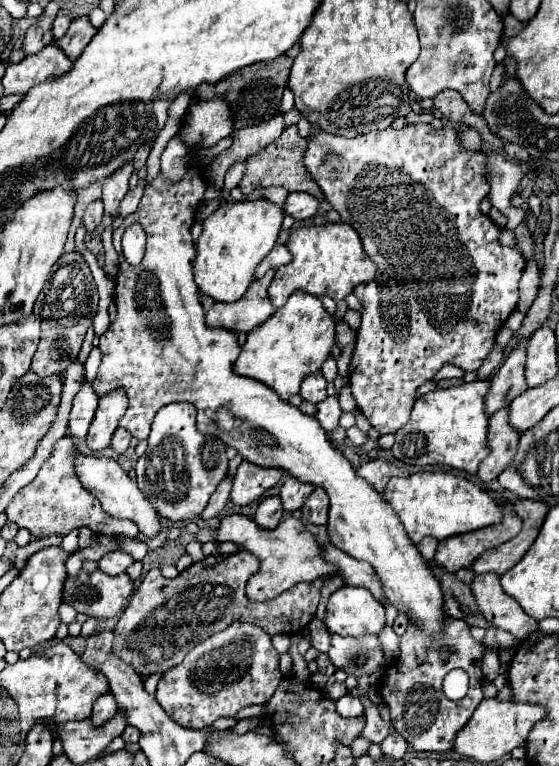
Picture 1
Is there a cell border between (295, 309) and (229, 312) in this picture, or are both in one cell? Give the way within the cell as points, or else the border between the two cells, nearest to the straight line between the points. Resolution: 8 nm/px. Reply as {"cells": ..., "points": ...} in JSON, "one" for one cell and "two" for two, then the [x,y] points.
{"cells":"two","points":[[247,334],[252,333],[259,325],[268,322],[268,320],[272,317],[272,314],[276,311],[276,309]]}

